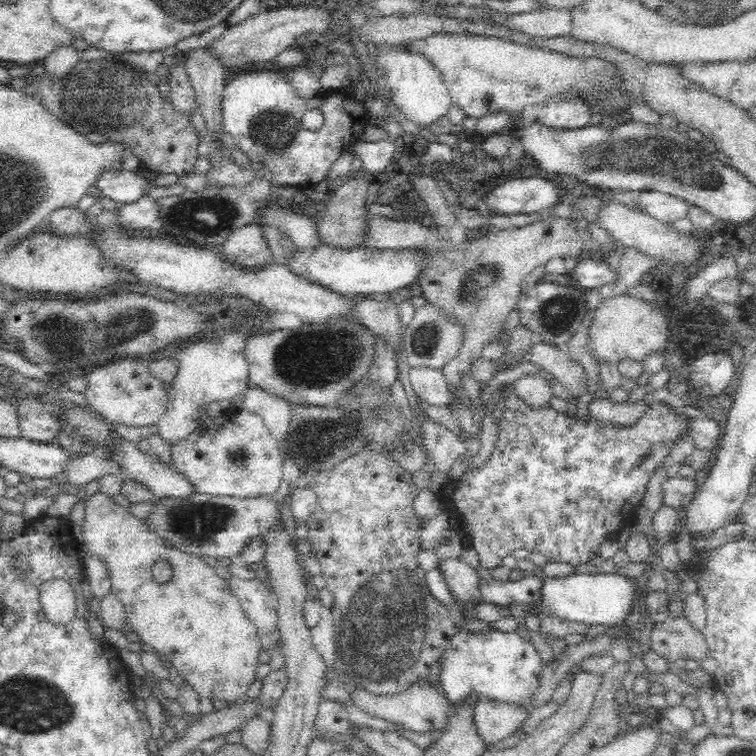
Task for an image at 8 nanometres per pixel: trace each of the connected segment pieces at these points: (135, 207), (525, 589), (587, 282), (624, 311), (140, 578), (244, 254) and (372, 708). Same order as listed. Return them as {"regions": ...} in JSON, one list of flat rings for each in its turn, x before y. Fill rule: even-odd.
{"regions":[[[148,194,138,198,138,201,119,206,118,224,128,230,138,232,143,229,156,230,162,222,162,211,159,201,150,198]],[[481,567,477,569,476,577,480,600,498,605,500,608,511,602,517,602,530,608,532,612,536,600,540,600,542,581,528,571,524,571,523,577,518,581,502,582,492,578,489,570]],[[580,258,576,267,566,273,572,278,569,285,590,290,612,282,616,278,617,271,611,269,605,261,596,258]],[[628,293,601,297,598,304,588,306,590,314,589,345,599,360,615,364,622,358,642,361,652,352,667,352,667,322,659,307,652,307]],[[98,489,81,498,85,512,82,547,104,563,110,577,110,592,123,604,128,628,138,634,145,650,166,658,171,663,176,680,189,686,199,696,228,703,245,698,246,690,257,678,256,668,260,664,258,654,261,643,256,625,245,615,238,599,232,596,224,579,214,568,199,555,166,545,162,536,154,533,144,519,136,518,126,506,117,504,112,497],[158,560,168,560,172,566,172,577,164,583,157,582,151,573,152,565]],[[258,222,241,226,228,234,228,238,220,244,220,257,240,271,258,270,273,263,272,256]],[[428,679,416,680,406,689,391,695,375,695,357,688,353,692,353,698,357,706,369,715,399,724,418,734,441,730,447,724,451,710,451,702,446,698,439,684,432,683]]]}

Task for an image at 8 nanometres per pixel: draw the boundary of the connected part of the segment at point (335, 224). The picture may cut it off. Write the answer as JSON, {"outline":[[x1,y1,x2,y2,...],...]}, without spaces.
{"outline":[[364,170,351,171,333,186,327,188,331,202,323,208,323,215,319,216,314,226,316,238,322,243,333,243,336,246,358,247,358,232,362,228,363,219,367,218,364,208,366,191,369,185,369,175]]}

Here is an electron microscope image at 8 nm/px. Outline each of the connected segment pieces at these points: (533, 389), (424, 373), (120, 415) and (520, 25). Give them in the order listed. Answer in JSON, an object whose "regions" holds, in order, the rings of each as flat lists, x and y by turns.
{"regions":[[[524,374,513,383,516,395,532,407,548,407,552,399,553,390,549,381,540,374]],[[410,366,408,374,415,394,430,406,442,407,451,400,449,384,441,369]],[[126,358,93,370,86,385,86,399,98,416,126,427,156,425,165,414,168,394,158,380,144,367,145,358]],[[542,9,514,15,503,25,523,30,532,38,554,38,571,34,572,17,573,12,570,9]]]}

